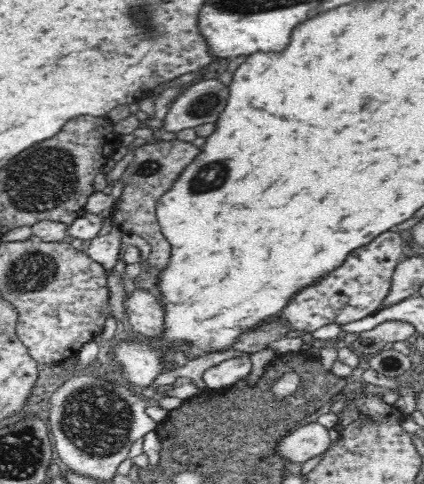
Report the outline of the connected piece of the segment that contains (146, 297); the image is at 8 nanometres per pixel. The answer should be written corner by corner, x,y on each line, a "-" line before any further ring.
135,288
132,294
125,294
124,307
128,314
128,321
135,332
146,338
158,338
164,330
164,310
154,295
148,289

